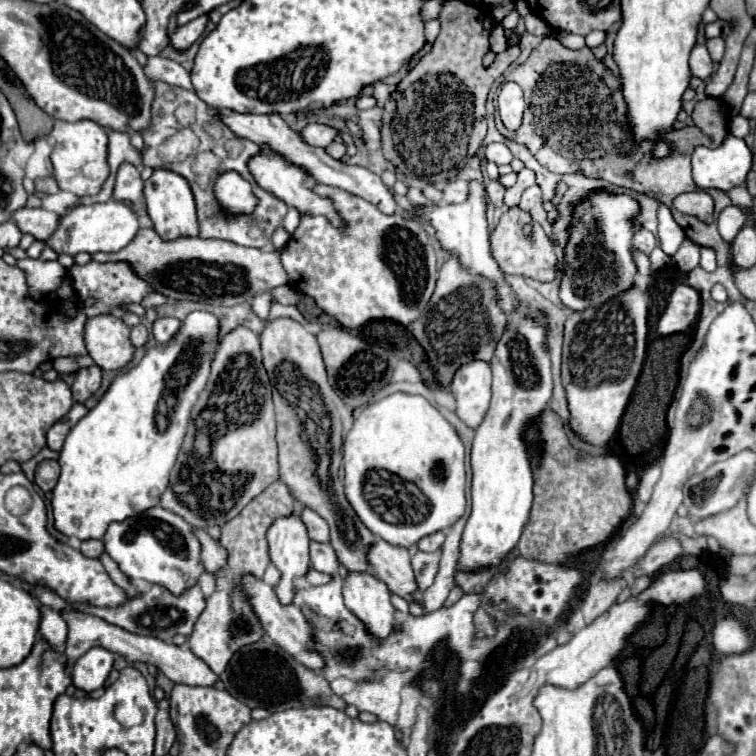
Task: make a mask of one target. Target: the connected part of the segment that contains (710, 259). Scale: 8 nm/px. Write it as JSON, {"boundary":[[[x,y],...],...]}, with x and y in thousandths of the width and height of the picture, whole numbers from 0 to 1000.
{"boundary":[[[929,328],[926,331],[926,352],[931,354],[931,357],[937,357],[937,360],[942,360],[942,357],[947,357],[947,336],[944,336],[944,331],[942,328]]]}

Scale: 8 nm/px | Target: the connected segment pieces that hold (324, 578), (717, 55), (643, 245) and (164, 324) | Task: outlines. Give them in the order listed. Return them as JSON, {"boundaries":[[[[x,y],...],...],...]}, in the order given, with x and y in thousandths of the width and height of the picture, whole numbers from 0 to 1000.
{"boundaries":[[[[407,751],[407,757],[402,759],[402,763],[393,765],[394,778],[407,778],[410,775],[421,775],[421,772],[429,772],[429,770],[437,770],[439,765],[434,759],[426,759],[415,751]]],[[[942,50],[942,53],[934,56],[934,63],[937,63],[937,69],[939,69],[942,82],[950,85],[950,82],[955,79],[955,74],[958,74],[958,53],[955,53],[955,50]]],[[[852,302],[841,304],[841,310],[839,310],[839,325],[844,331],[849,331],[852,336],[860,336],[868,328],[868,323],[870,323],[870,317],[868,317],[868,312],[862,307],[857,307]]],[[[212,418],[209,423],[204,423],[201,429],[201,444],[206,447],[209,455],[222,452],[222,447],[228,447],[228,442],[233,442],[238,431],[235,421],[225,421],[225,418]]]]}

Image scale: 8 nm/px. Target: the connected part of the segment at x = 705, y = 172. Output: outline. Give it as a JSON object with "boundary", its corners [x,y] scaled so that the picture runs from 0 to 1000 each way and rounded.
{"boundary":[[[960,177],[958,188],[939,198],[931,193],[918,196],[915,201],[915,235],[926,249],[950,249],[950,251],[966,251],[971,246],[981,246],[987,241],[987,230],[995,222],[995,198],[987,193],[981,183],[974,183],[968,177]]]}

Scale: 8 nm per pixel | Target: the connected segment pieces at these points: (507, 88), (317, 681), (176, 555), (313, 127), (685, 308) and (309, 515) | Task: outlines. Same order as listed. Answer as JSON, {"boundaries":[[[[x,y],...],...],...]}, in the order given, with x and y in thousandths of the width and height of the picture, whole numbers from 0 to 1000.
{"boundaries":[[[[669,108],[664,114],[661,127],[659,127],[659,146],[661,146],[661,156],[667,167],[683,175],[690,164],[690,151],[696,146],[690,116],[683,108]]],[[[347,844],[336,852],[317,857],[304,870],[299,886],[302,889],[291,892],[291,899],[296,902],[299,913],[312,926],[325,929],[325,934],[331,937],[352,937],[357,942],[370,942],[392,934],[418,934],[418,931],[431,931],[447,939],[458,937],[458,929],[437,913],[437,905],[423,889],[399,881],[392,870],[376,862],[357,844]]],[[[214,669],[196,672],[161,690],[148,690],[135,717],[146,738],[169,765],[214,772],[230,786],[241,786],[270,757],[265,754],[265,717],[259,717],[254,696]]],[[[405,164],[399,172],[397,172],[397,180],[405,190],[410,193],[421,193],[421,196],[431,196],[442,183],[444,183],[444,172],[437,169],[437,167],[429,167],[429,164]]],[[[897,376],[870,418],[868,439],[873,444],[884,444],[910,438],[921,427],[926,407],[925,388],[910,376]]],[[[399,672],[397,677],[399,683],[399,690],[407,701],[407,709],[410,714],[418,714],[418,717],[437,717],[437,709],[434,709],[434,693],[429,685],[423,685],[415,675],[410,672]]]]}

